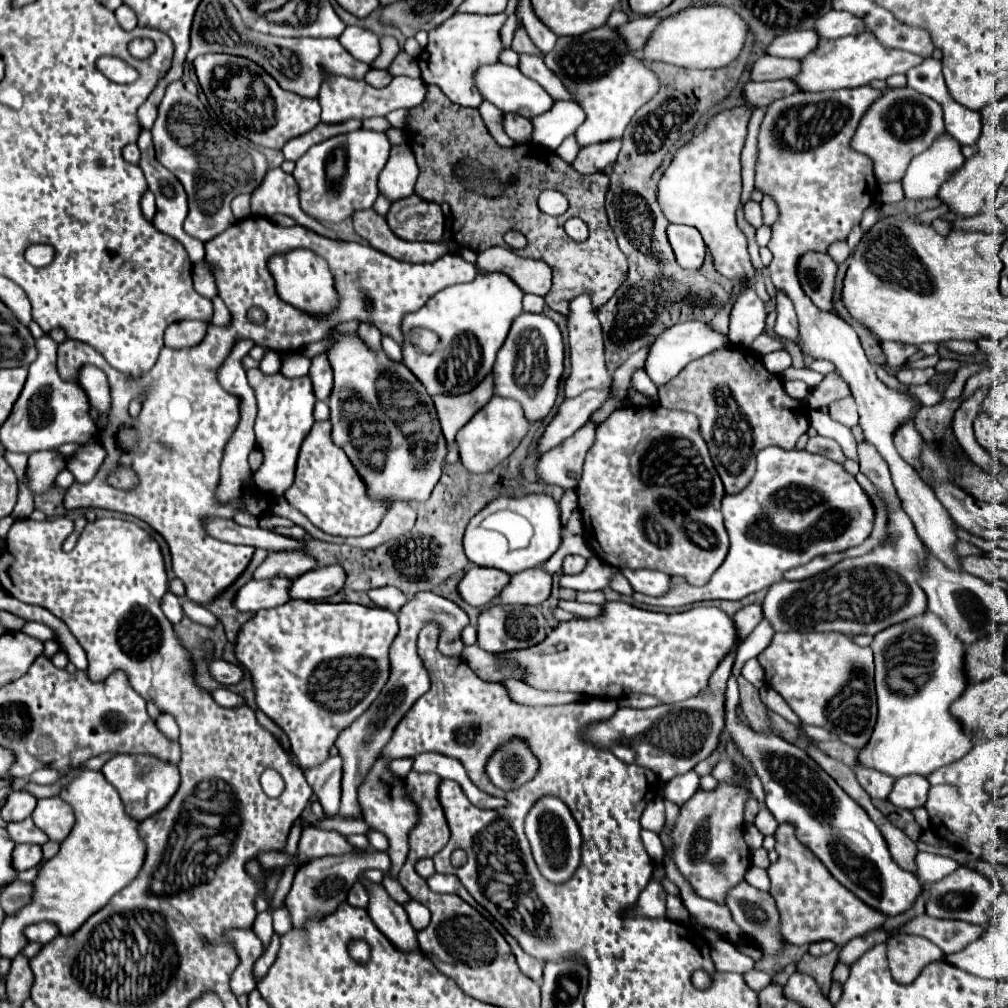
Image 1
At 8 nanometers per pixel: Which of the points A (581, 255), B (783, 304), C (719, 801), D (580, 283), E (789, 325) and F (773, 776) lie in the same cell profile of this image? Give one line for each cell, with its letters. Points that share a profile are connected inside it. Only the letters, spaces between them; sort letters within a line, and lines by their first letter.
A D
B E
C
F

